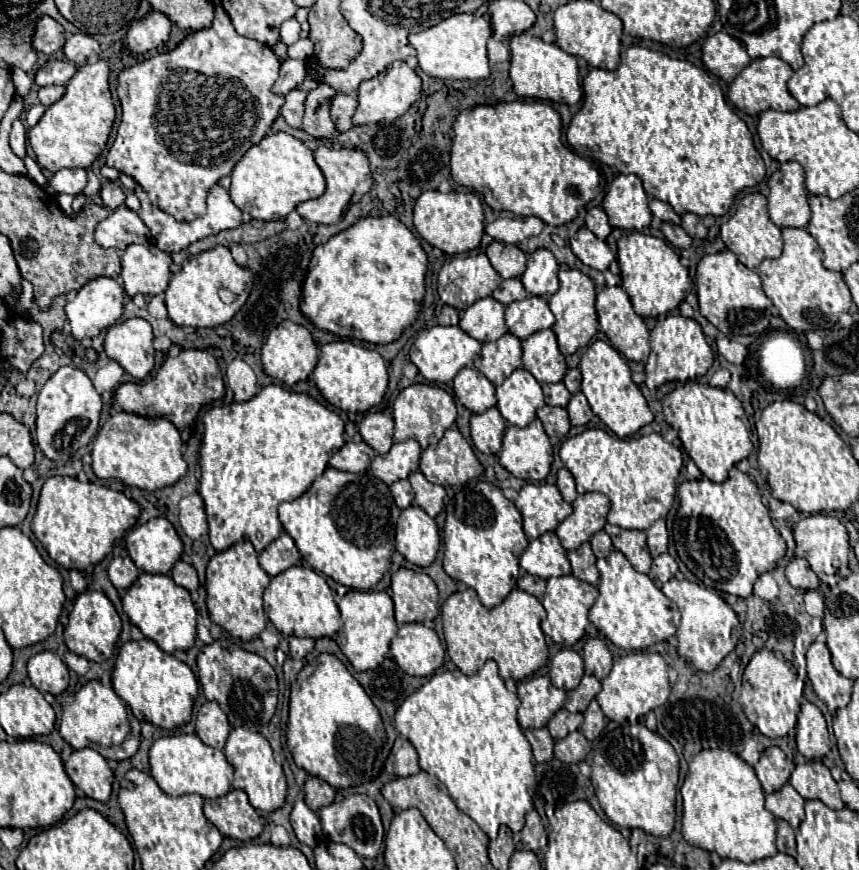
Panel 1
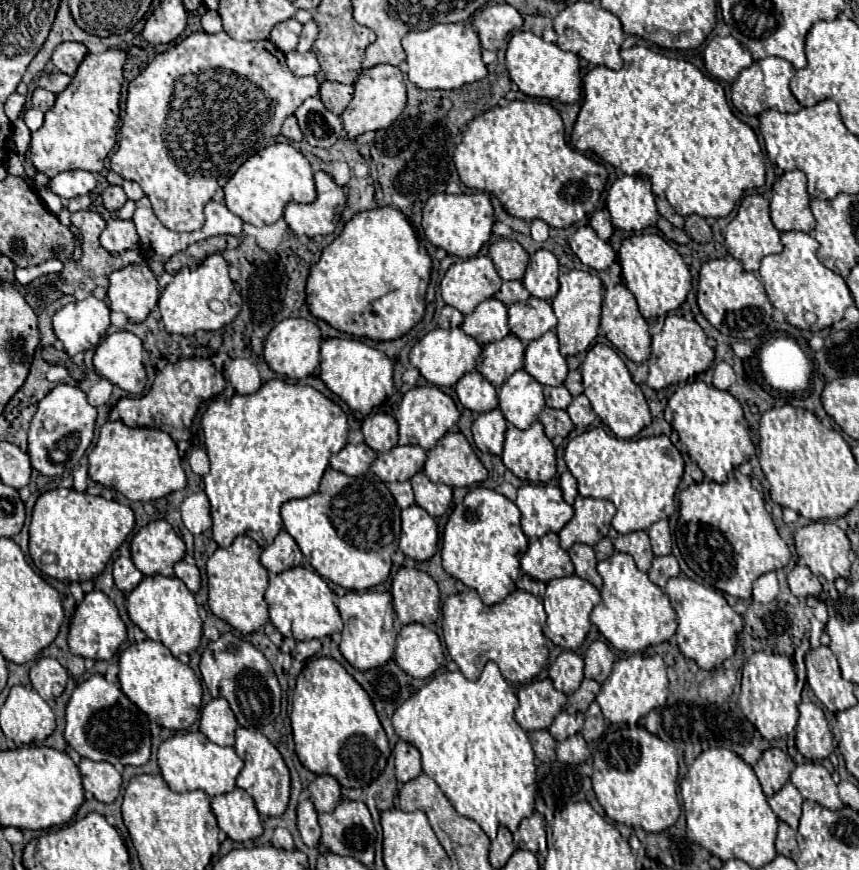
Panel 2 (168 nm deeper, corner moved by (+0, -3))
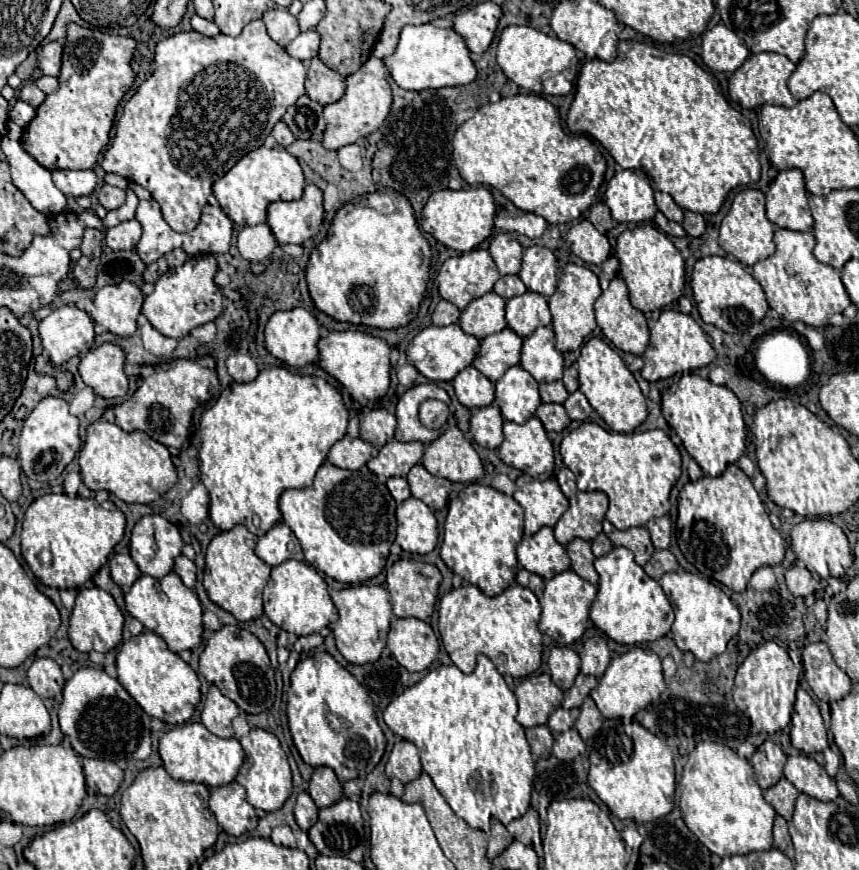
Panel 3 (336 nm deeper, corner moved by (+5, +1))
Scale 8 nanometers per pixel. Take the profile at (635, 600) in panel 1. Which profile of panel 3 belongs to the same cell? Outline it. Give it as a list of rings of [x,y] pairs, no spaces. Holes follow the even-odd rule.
[[[613,547],[607,555],[595,559],[595,569],[599,573],[599,585],[589,615],[607,637],[615,643],[633,645],[655,641],[669,633],[673,625],[673,607],[661,585],[635,563],[627,547]]]

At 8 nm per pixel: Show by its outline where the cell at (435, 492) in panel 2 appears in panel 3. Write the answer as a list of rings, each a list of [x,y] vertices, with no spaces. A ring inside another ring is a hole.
[[[415,465],[407,475],[411,495],[423,501],[429,509],[437,511],[447,505],[447,497],[451,493],[451,481],[431,475],[423,465]]]

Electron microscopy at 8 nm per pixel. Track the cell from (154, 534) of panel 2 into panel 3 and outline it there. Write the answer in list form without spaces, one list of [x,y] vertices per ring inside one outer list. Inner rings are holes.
[[[145,515],[139,519],[139,523],[133,527],[131,533],[131,559],[137,563],[139,571],[145,575],[151,575],[155,579],[165,577],[175,563],[175,557],[181,555],[183,539],[179,535],[179,529],[163,519],[161,515]]]

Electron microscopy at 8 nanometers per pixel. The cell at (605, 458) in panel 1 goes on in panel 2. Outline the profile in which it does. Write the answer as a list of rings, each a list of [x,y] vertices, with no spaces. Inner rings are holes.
[[[596,427],[568,441],[564,461],[570,473],[578,479],[578,493],[582,497],[610,499],[616,505],[612,527],[618,533],[646,531],[652,523],[668,519],[674,511],[674,497],[684,473],[680,451],[666,435],[644,439],[616,439],[604,429]]]

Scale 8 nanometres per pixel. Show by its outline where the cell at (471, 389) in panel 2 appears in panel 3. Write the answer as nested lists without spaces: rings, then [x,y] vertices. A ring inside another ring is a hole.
[[[475,367],[463,369],[453,379],[455,395],[461,405],[473,409],[473,407],[487,407],[495,399],[495,385],[481,375]]]

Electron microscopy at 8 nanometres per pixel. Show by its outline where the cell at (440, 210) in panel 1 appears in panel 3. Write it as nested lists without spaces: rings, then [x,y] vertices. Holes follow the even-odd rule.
[[[485,187],[459,189],[459,191],[441,189],[435,191],[425,203],[421,227],[425,233],[433,235],[439,243],[443,243],[449,249],[471,251],[491,235],[493,217],[495,217],[495,203],[489,189]]]

